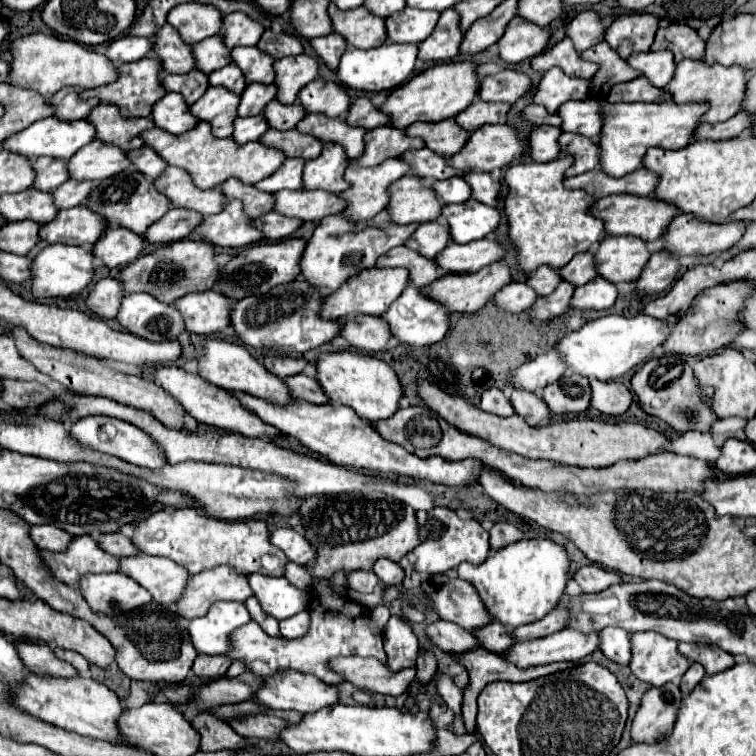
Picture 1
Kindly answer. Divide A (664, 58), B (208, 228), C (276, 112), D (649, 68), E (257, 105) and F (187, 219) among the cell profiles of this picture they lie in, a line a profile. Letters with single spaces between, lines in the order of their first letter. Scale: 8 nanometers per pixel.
A D
B
C
E
F

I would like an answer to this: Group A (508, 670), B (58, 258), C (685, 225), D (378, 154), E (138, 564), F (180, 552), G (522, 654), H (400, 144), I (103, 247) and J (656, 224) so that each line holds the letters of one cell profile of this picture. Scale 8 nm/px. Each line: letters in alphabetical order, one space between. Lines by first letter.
A
B
C
D H
E
F
G
I
J

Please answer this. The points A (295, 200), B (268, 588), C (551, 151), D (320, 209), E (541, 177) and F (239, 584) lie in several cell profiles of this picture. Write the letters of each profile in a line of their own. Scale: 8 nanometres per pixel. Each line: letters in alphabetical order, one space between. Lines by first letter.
A D
B
C
E
F

